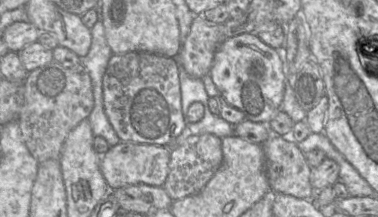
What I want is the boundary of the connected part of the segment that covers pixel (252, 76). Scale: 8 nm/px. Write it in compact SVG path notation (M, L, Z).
M243 33L225 39L214 55L209 76L220 95L229 105L240 110L247 120L268 124L280 112L286 83L284 59L281 51L265 44L255 34Z

